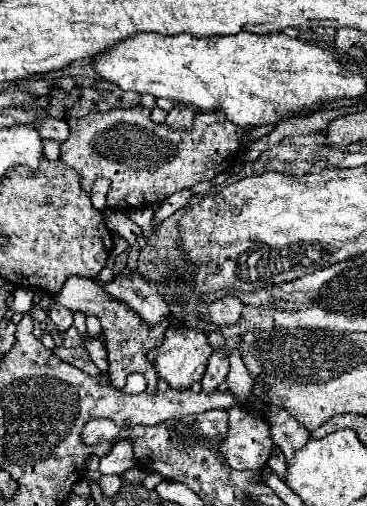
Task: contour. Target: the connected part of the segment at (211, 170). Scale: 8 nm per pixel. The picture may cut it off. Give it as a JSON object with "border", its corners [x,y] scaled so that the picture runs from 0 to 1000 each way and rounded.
{"border":[[[398,209],[256,221],[223,233],[185,233],[180,241],[196,253],[196,269],[169,289],[169,320],[223,348],[223,372],[240,383],[262,352],[294,352],[305,360],[294,407],[332,419],[441,403],[496,372],[578,356],[654,312],[670,285],[692,281],[670,265],[676,253],[643,253],[610,221],[540,221],[523,253],[501,257],[414,241],[409,213]]]}

